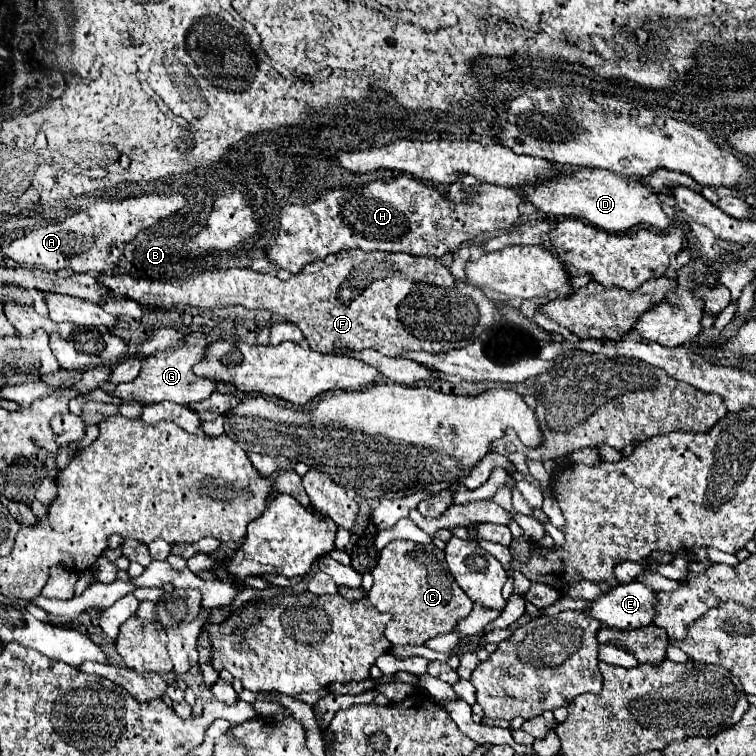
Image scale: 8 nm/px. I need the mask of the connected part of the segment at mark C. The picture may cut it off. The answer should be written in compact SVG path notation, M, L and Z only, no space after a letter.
M395 540L381 550L379 564L373 568L373 588L369 600L381 612L389 612L393 618L385 628L385 636L391 644L423 646L429 638L451 632L451 628L469 616L473 604L465 592L457 586L451 572L445 568L443 550L429 544L415 544Z

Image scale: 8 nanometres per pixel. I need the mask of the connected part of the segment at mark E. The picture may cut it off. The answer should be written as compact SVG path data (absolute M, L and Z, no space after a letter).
M643 582L619 584L593 602L589 616L611 628L641 628L653 624L657 592Z

